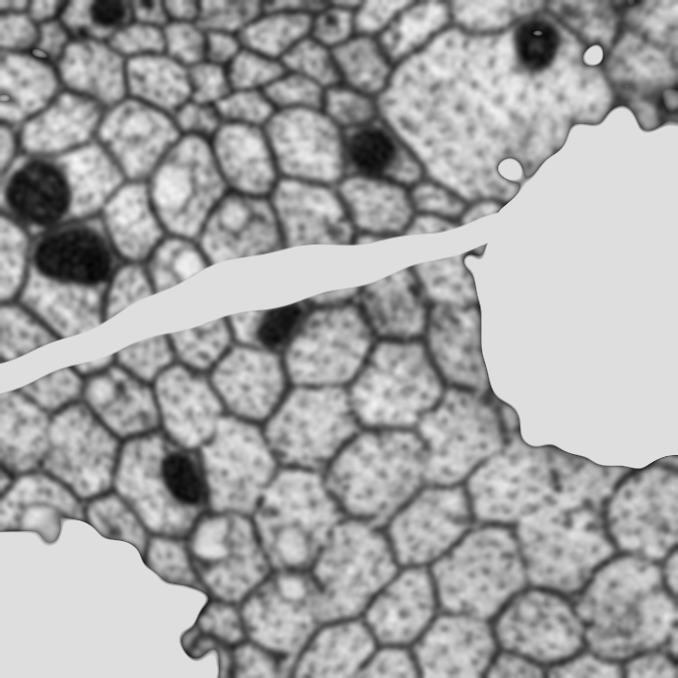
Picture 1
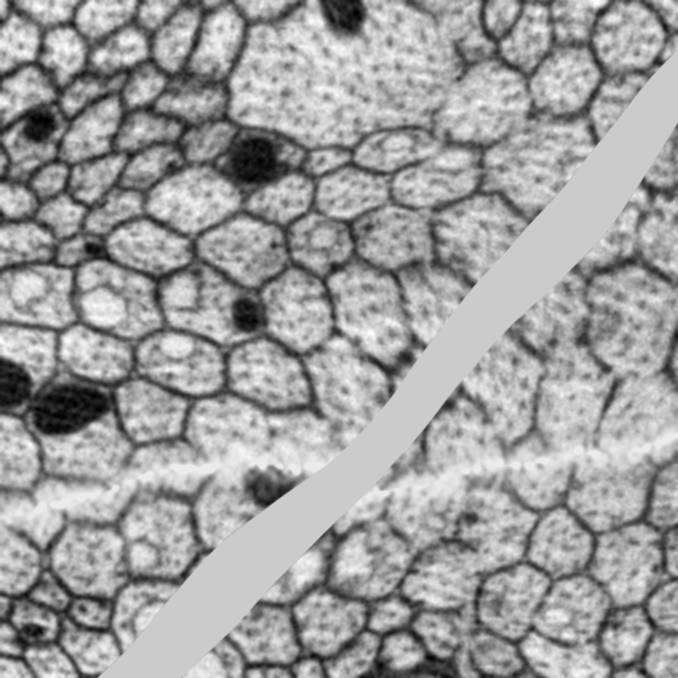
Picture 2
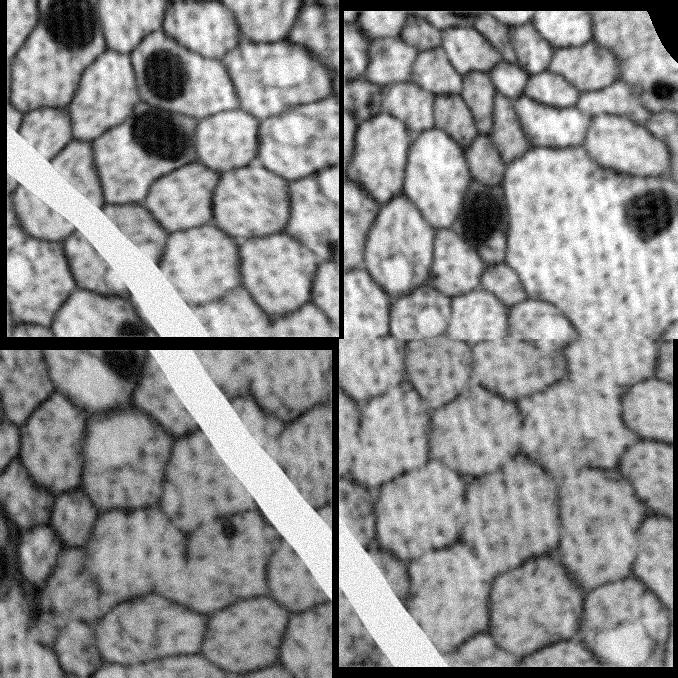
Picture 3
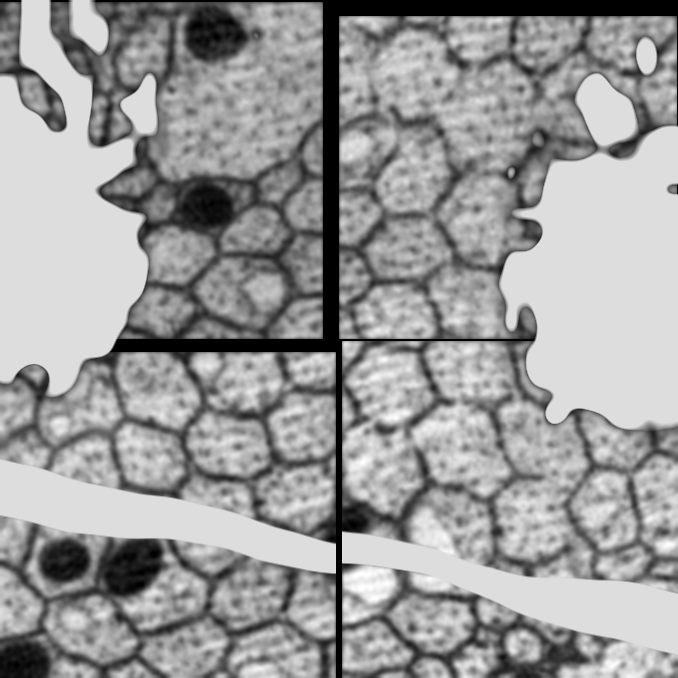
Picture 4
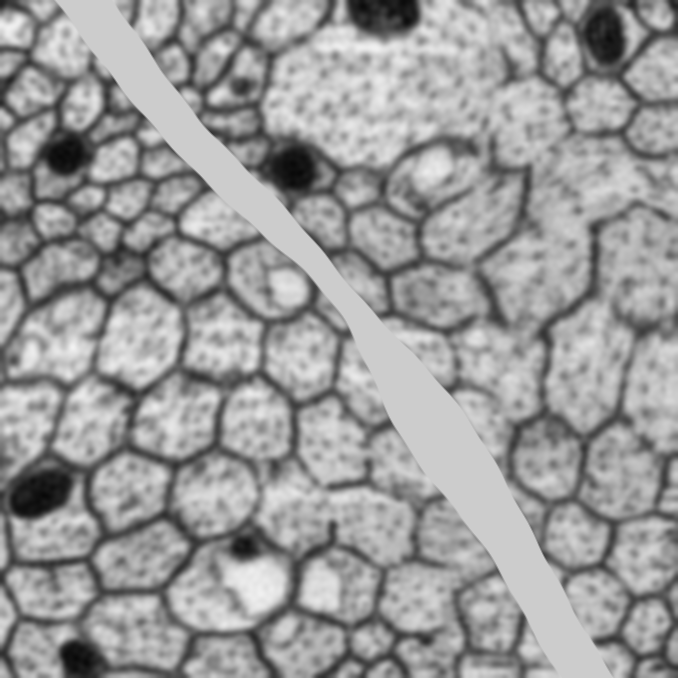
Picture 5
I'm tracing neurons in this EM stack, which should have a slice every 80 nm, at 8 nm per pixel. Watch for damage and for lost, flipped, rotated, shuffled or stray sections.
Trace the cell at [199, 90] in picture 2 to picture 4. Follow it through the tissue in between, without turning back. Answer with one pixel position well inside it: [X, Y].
[135, 182]

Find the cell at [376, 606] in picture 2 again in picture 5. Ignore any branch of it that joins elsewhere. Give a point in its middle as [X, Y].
[369, 642]

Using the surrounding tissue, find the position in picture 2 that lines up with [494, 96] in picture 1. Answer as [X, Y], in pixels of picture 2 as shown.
[333, 58]

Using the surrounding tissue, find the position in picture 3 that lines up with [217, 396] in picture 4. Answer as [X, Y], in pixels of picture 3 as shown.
[298, 193]

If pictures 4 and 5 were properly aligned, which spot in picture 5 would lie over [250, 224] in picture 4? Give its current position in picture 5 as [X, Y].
[321, 206]

